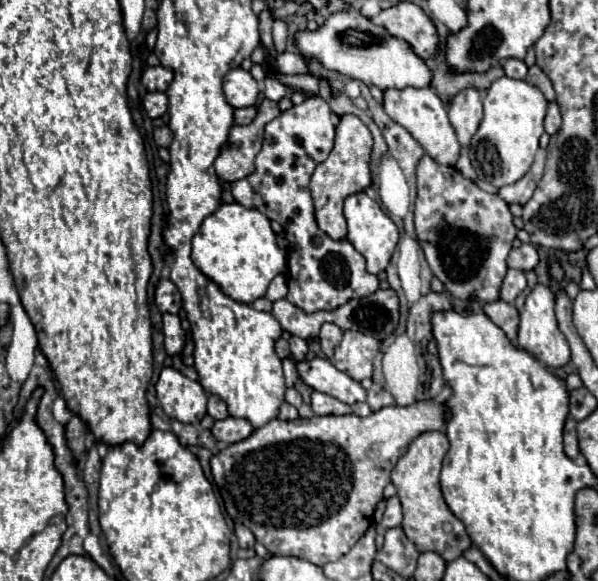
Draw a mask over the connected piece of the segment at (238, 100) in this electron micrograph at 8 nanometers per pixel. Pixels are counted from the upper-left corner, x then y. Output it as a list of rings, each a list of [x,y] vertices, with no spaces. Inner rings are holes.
[[[235,68],[223,78],[223,94],[233,108],[247,108],[257,102],[259,88],[247,70]]]

